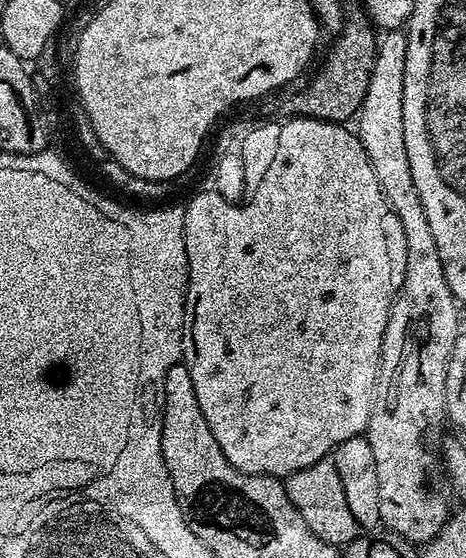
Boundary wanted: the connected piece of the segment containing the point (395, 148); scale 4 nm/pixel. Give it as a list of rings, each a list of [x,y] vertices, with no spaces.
[[[398,29],[384,32],[377,41],[377,56],[371,69],[371,85],[367,85],[367,97],[355,119],[355,134],[375,169],[375,177],[379,177],[379,185],[385,198],[393,195],[397,203],[405,203],[405,211],[421,215],[421,211],[417,211],[419,199],[413,199],[413,191],[409,191],[411,161],[407,161],[407,145],[403,141],[403,81],[406,65],[405,31]]]

